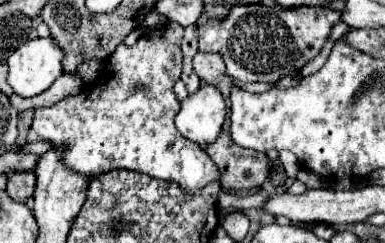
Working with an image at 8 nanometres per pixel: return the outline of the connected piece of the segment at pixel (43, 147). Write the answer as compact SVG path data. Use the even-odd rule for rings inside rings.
M41 140L41 142L37 142L37 144L23 144L23 152L31 152L31 154L35 154L35 156L43 156L45 152L49 152L53 148L53 144L51 142L45 142L45 140Z

